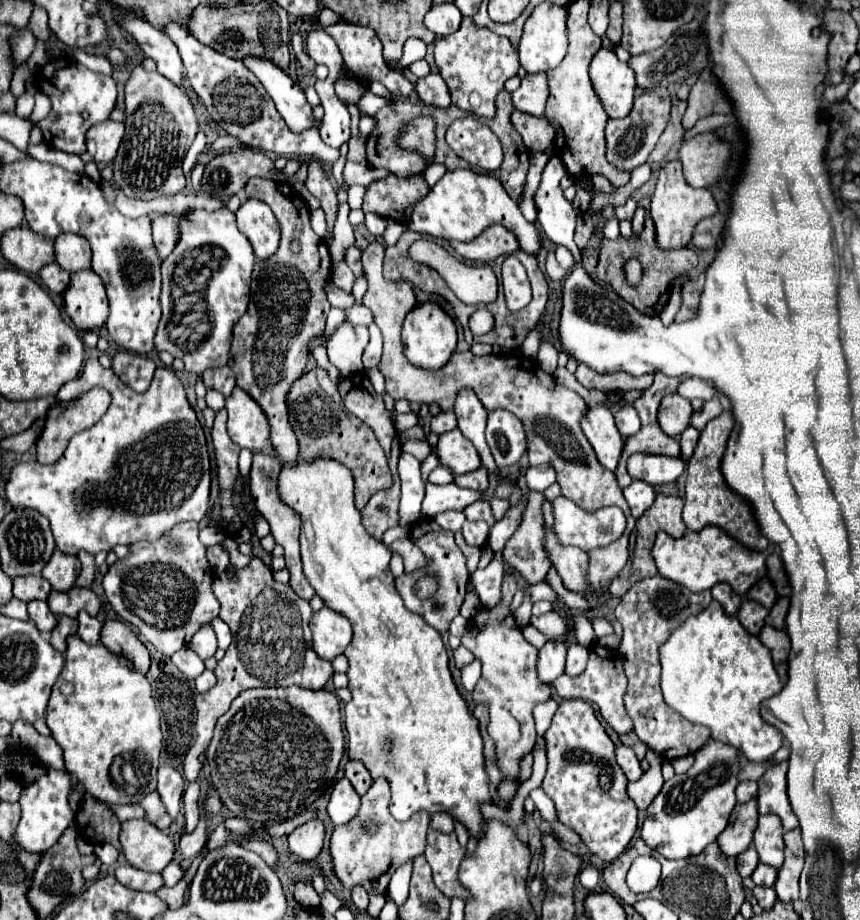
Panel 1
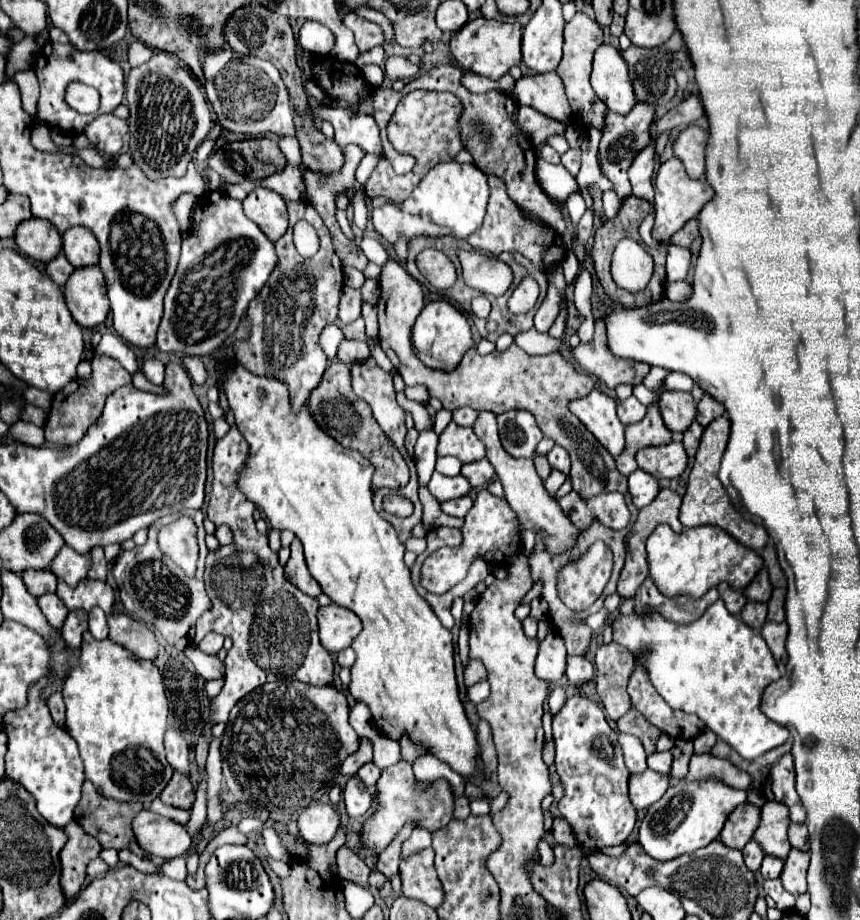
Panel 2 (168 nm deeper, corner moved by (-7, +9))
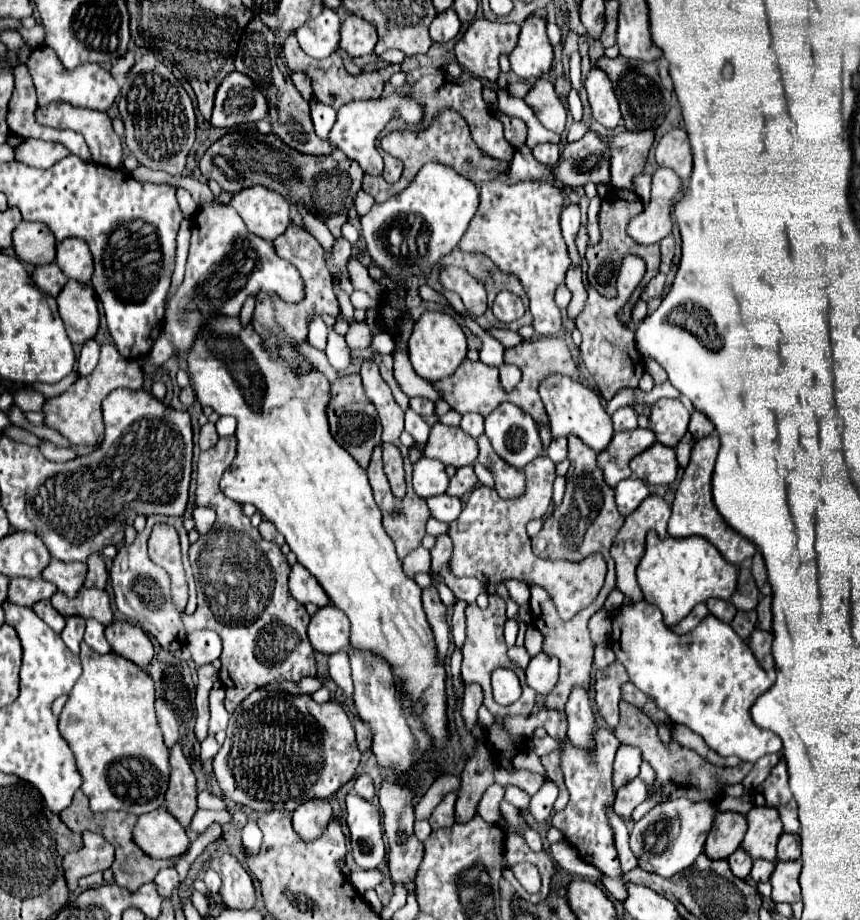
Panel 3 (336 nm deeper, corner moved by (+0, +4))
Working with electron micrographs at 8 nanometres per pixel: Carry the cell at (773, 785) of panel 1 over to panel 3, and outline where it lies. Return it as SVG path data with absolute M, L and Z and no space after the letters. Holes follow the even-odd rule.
M780 759L778 765L772 769L770 777L764 781L764 797L766 805L776 807L780 811L780 819L784 823L784 833L798 833L798 813L796 813L796 801L788 787L788 773L786 773L786 761Z

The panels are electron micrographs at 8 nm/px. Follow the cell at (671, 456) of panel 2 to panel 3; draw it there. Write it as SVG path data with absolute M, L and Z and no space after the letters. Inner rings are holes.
M654 443L640 455L630 461L630 469L634 477L652 485L668 485L678 475L678 461L672 447L662 443Z

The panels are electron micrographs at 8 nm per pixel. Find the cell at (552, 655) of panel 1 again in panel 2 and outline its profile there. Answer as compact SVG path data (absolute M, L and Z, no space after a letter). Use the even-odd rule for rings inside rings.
M547 634L547 638L539 644L539 654L535 660L535 674L541 680L557 682L565 674L565 644L561 636Z

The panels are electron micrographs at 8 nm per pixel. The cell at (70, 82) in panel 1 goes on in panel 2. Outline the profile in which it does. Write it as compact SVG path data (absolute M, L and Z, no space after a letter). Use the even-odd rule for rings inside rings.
M47 42L37 54L35 54L35 74L41 84L41 96L39 96L39 116L51 126L51 128L61 128L65 132L73 132L73 136L81 134L85 124L93 120L93 114L79 114L65 102L65 88L69 82L77 80L87 86L93 86L101 94L101 108L97 114L113 112L125 94L123 86L123 70L117 62L107 58L105 54L97 52L77 52L71 44L57 44L57 42Z

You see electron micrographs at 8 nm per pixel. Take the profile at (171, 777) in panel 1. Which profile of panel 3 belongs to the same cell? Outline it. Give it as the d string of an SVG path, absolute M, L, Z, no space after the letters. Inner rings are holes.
M157 698L155 702L156 716L158 725L164 733L164 741L166 741L166 747L168 751L172 751L172 747L178 743L178 721L177 715L174 709L170 709L165 701L162 701L162 698Z

